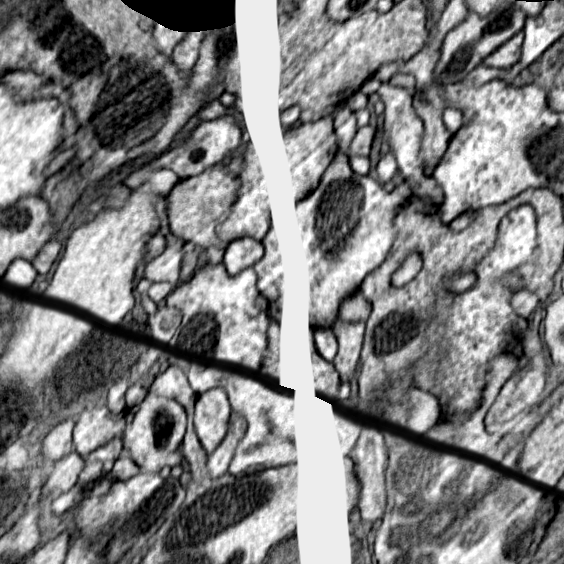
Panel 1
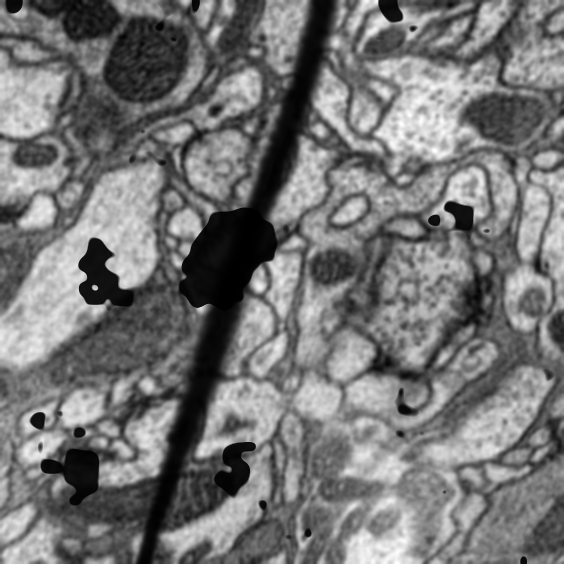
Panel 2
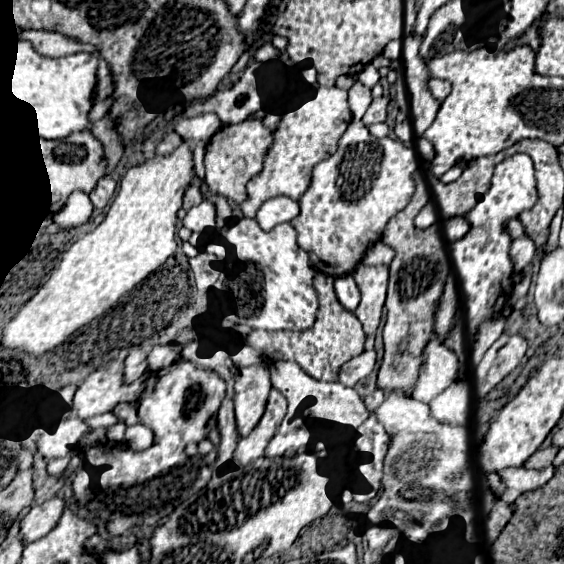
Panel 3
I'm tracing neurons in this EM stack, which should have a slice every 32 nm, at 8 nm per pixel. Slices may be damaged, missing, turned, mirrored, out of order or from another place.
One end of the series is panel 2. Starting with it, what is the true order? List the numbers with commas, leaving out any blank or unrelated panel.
2, 3, 1

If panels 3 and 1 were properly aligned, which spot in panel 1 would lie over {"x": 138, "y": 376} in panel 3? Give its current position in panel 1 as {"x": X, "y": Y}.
{"x": 118, "y": 412}

